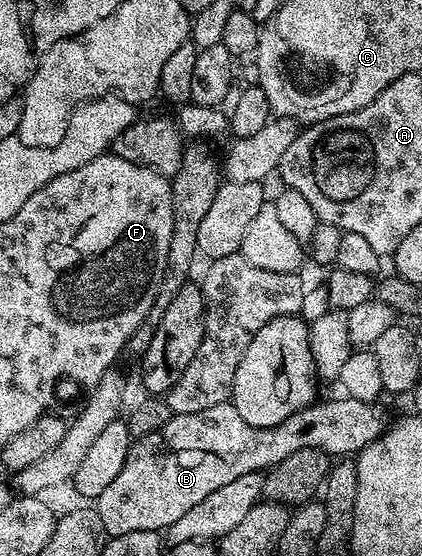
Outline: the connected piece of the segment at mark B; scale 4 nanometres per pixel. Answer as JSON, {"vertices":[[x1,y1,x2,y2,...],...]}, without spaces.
{"vertices":[[343,399,313,402,301,412,295,412,290,418,269,428,250,426,250,422,244,421,242,414,238,414,238,410,230,402,210,406,210,410,198,410,194,414,173,414,170,422,162,426,162,430,154,430,154,434,133,439,132,449,126,454,126,462,122,462,118,478,114,478,114,482,110,482,110,486,106,486,106,490,102,490,100,497,94,501,105,533,113,537,134,530,167,530,174,522,178,522,178,518,182,518,182,514,186,514,186,510,198,506,202,498,214,494,214,490,234,482,234,478,242,478,242,474,263,473,282,462,282,458,290,458,294,450,317,448,332,458,348,458,358,454,384,432,384,412,376,408,380,406,366,400]]}

